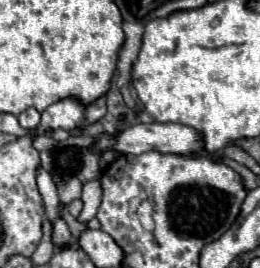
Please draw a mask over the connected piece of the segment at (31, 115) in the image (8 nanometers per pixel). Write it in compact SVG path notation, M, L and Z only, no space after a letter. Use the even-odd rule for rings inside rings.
M30 107L18 115L18 121L24 129L36 129L40 123L40 113L34 107Z

